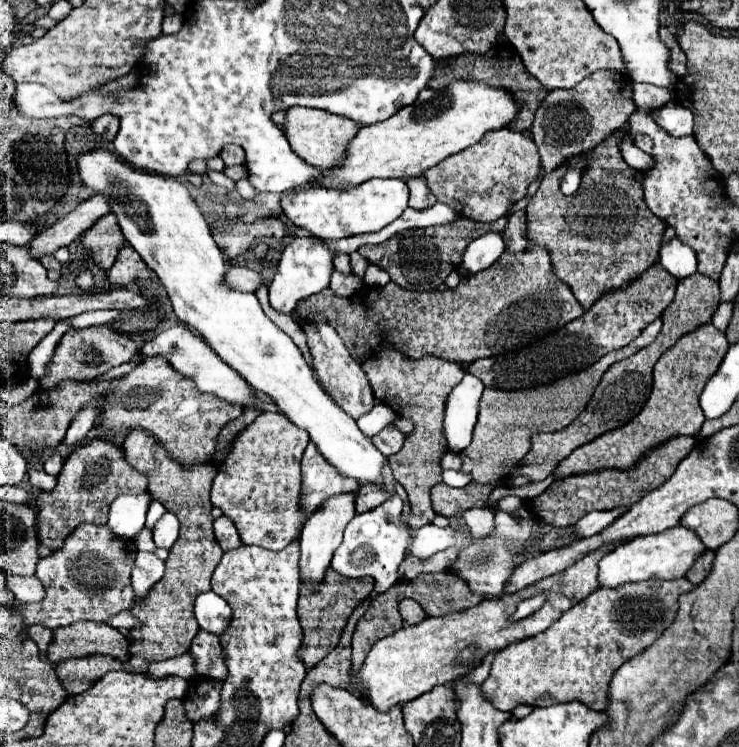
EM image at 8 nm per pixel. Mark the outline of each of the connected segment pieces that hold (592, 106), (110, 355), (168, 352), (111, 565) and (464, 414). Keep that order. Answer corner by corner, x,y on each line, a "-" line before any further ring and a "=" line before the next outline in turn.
595,71
573,89
553,89
537,109
531,137
539,149
545,173
563,165
569,157
595,149
603,139
621,129
635,111
631,99
633,79
625,73
=
93,325
83,329
69,329
57,343
55,353
47,365
45,377
39,379
41,389
55,389
59,383
73,379
73,381
93,381
97,375
109,371
111,367
123,365
137,355
137,345
125,335
113,329
111,325
=
173,325
169,327
167,331
155,335
151,341
143,343
141,347
141,353
153,357
153,355
161,355
165,357
173,369
177,369
179,373
187,375
187,377
193,377
195,383
197,383
197,389
203,391
203,393
211,393
211,395
217,395
219,399
225,399
229,403
237,403
241,407
259,407
263,411
275,411
279,407
275,407
273,403
265,403
261,401
247,385
247,381
235,373
205,341
201,341
199,337
195,337
191,331
187,331
185,327
179,327
179,325
=
79,525
67,539
63,549
43,557
37,565
39,581
47,597
41,603
15,605
27,625
45,625
49,629
65,627
77,621
107,621
111,615
131,607
135,593
131,591
131,569
135,563
137,547
133,541
111,535
107,525
=
467,373
463,381
451,391
445,407
445,437
451,451
461,453
471,443
471,433
479,413
479,399
483,393
483,381
477,375

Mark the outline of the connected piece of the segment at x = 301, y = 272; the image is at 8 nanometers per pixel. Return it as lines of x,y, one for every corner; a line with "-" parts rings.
293,239
293,243
283,249
281,261
277,265
277,273
269,285
271,307
279,313
291,315
291,311
301,299
307,299
323,291
325,287
329,287
331,273
333,273
333,255
327,255
327,251
321,251
319,239

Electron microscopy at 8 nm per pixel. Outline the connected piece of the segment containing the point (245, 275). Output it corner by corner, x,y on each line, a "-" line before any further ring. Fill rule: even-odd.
231,265
231,271
227,275
227,287
235,289
235,291
257,291
257,287
261,285
261,275
241,267
241,265

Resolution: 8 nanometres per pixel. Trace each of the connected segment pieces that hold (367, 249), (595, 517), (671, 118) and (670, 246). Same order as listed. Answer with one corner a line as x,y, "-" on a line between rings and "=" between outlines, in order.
457,217
453,223
445,223
445,225
435,225
435,227
425,227
425,229
407,229
403,233
393,235
381,245
365,245
359,249
359,253
367,261
385,269
391,275
391,279
403,289
435,291
447,279
447,275
459,267
463,251
475,237
491,233
491,231
503,233
505,223
507,223
505,217
493,223
475,223
471,219
=
617,507
615,511
595,511
595,513
589,513
589,515
585,515
581,521
577,521
575,531
577,531
581,537
597,535
597,533
601,533
605,527
609,527
615,519
619,519
625,511
627,511
627,509
=
669,101
661,109
657,109
653,113
653,119
659,127
663,127
673,137
693,133
693,115
691,115
691,111
687,107
681,107
675,101
=
677,237
661,245
659,263
675,277
685,279
697,271
697,257
695,251
687,245
683,245

